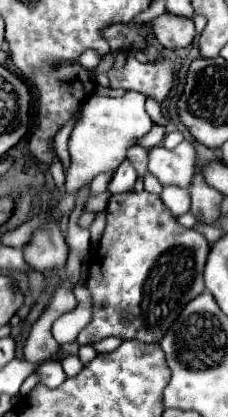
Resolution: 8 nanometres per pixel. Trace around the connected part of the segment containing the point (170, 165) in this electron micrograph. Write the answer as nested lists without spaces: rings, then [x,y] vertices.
[[[189,141],[179,143],[175,149],[157,149],[149,151],[149,171],[159,179],[163,187],[175,185],[189,189],[193,177],[193,163],[187,163],[187,151],[193,151]]]

